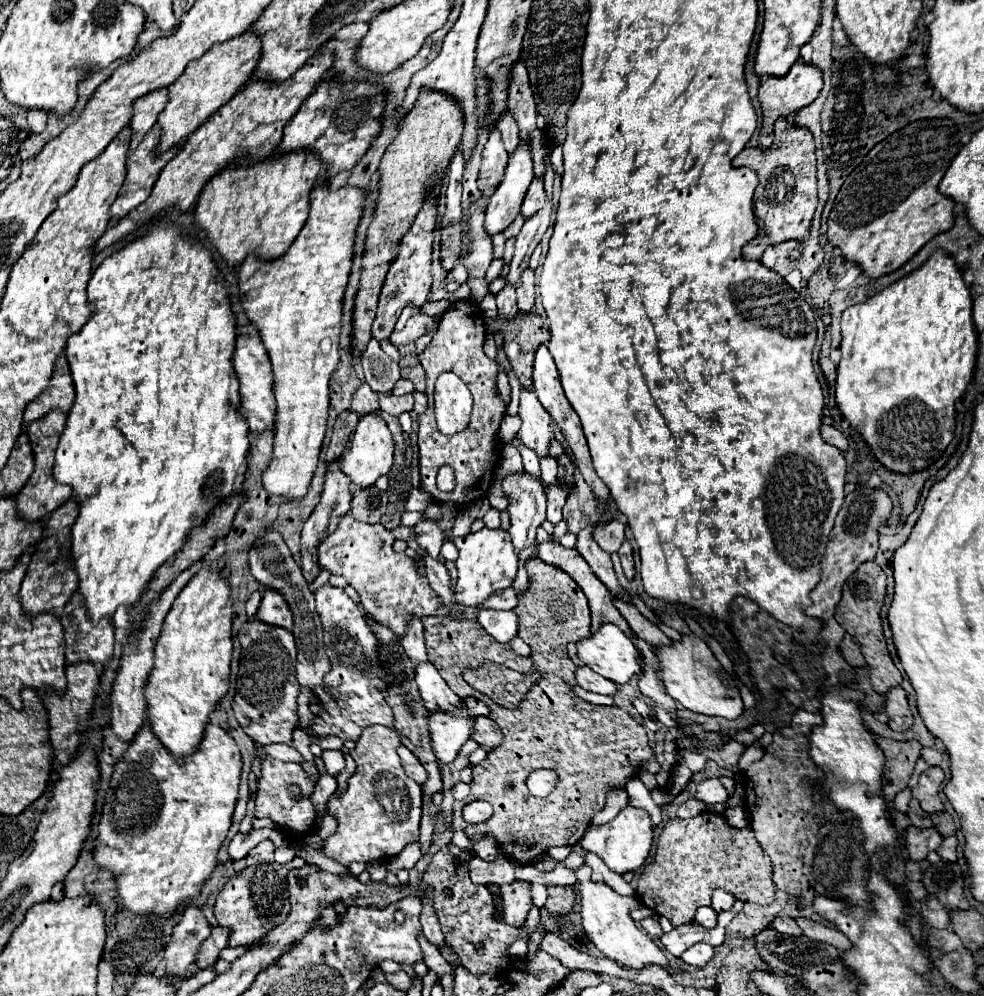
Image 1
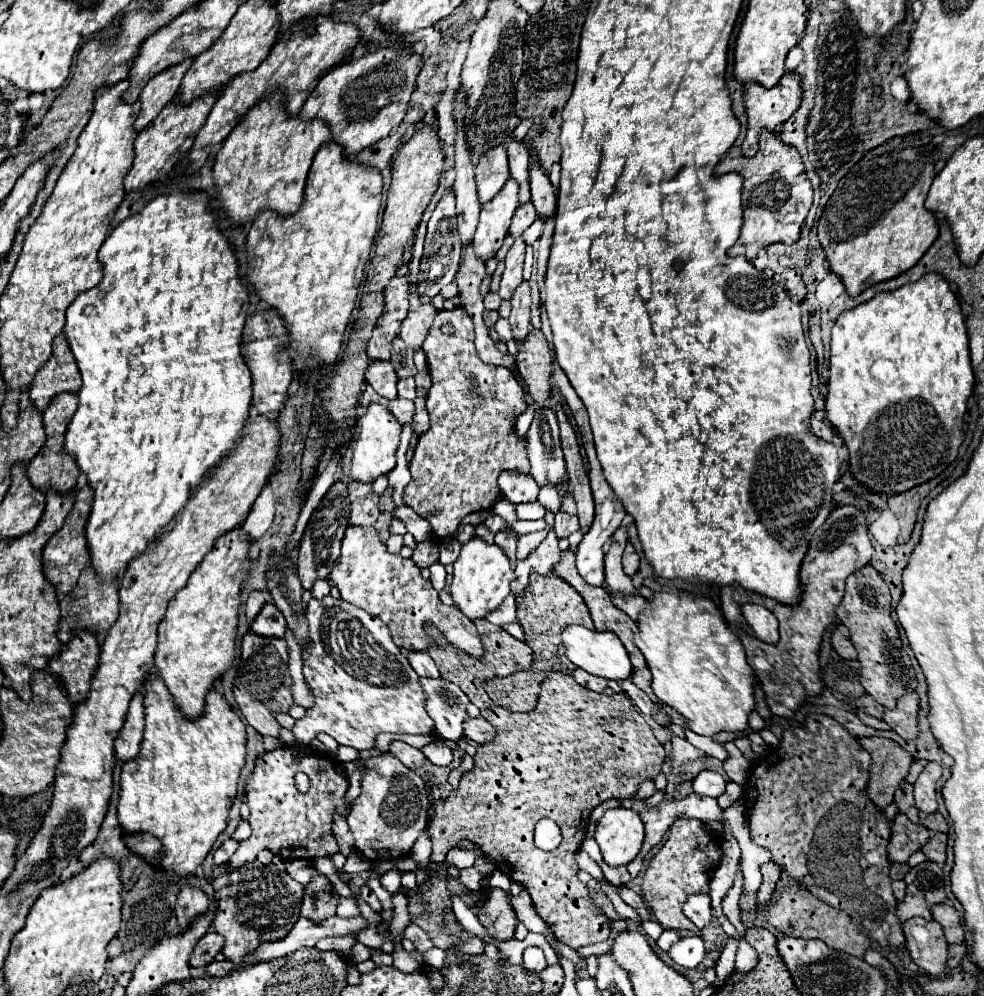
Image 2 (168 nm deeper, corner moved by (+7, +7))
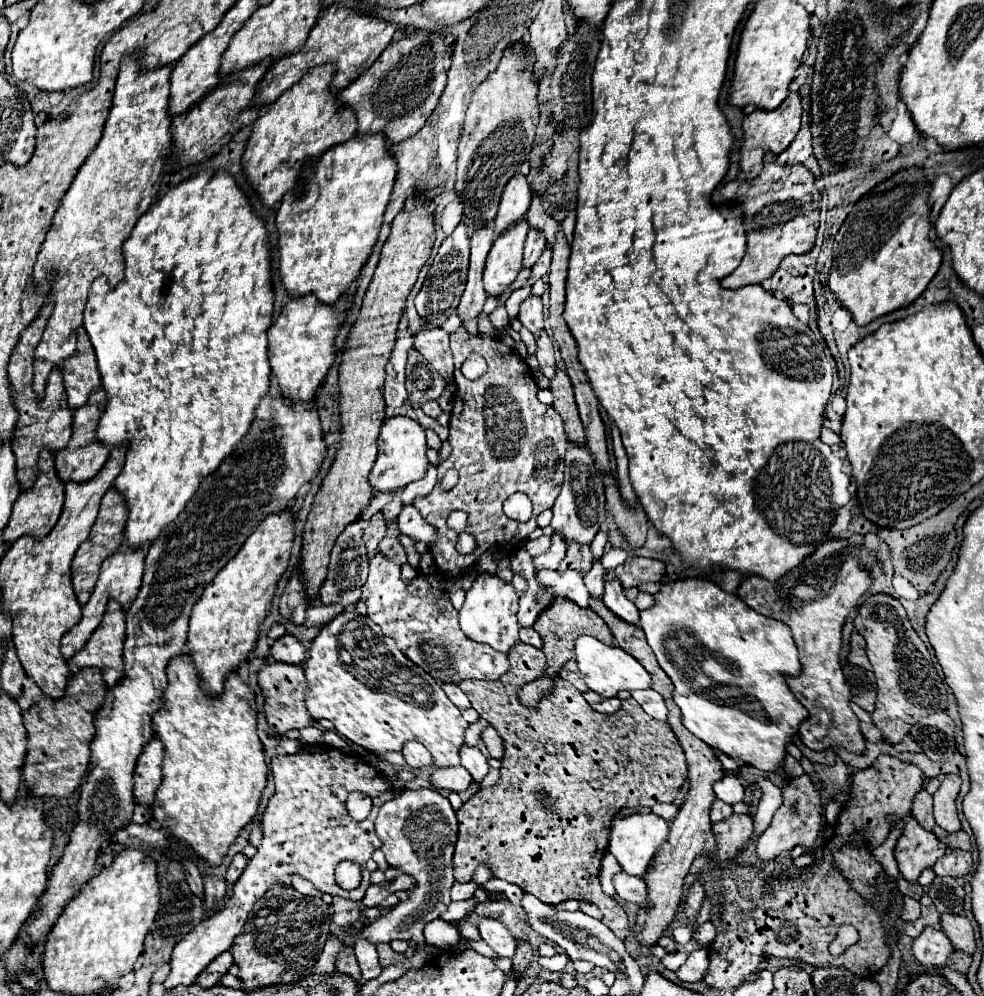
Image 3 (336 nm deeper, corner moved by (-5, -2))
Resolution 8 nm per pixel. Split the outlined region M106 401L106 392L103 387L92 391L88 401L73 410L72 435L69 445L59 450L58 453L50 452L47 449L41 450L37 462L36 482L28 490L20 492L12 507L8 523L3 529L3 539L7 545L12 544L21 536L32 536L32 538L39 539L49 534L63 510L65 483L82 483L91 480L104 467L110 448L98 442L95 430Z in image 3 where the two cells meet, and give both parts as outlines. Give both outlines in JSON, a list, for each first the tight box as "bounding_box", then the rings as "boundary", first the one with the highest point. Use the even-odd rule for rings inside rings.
[{"bounding_box":[53,387,110,483],"boundary":[[[100,387],[92,391],[83,406],[73,410],[71,441],[64,449],[53,453],[55,472],[62,483],[82,483],[91,480],[107,462],[110,448],[100,444],[95,435],[96,425],[106,406],[106,401],[106,392],[103,387]]]},{"bounding_box":[3,449,65,545],"boundary":[[[47,449],[41,450],[37,468],[38,474],[34,486],[20,492],[12,507],[8,523],[3,529],[3,539],[7,545],[12,544],[21,536],[32,536],[32,538],[36,539],[43,538],[54,528],[60,513],[62,513],[65,499],[65,483],[62,483],[58,479],[58,475],[56,475],[53,452]]]}]

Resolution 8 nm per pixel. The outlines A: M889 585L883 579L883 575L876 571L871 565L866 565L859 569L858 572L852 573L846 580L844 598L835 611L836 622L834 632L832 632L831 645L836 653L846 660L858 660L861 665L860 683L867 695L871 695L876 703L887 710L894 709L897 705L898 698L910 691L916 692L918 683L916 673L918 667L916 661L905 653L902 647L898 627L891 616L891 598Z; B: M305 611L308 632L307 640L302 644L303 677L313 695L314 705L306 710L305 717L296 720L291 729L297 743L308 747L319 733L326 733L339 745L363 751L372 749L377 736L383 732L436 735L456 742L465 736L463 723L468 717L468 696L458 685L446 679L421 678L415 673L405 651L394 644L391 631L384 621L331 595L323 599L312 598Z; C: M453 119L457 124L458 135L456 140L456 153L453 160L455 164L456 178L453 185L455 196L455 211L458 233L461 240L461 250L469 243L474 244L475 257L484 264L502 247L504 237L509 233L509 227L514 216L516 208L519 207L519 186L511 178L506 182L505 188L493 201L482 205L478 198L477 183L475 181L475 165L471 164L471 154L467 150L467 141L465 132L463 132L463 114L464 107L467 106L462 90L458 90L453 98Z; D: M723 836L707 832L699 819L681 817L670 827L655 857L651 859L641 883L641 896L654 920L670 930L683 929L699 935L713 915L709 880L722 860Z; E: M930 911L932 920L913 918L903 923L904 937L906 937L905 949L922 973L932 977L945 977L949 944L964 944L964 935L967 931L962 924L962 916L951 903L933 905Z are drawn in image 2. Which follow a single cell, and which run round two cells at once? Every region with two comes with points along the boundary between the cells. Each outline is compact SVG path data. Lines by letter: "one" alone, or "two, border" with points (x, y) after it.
A: two, border (838, 622), (847, 629), (857, 659)
B: two, border (420, 677), (419, 681), (426, 696), (424, 706), (433, 720), (435, 734)
C: two, border (482, 205), (478, 213), (473, 242)
D: two, border (707, 891), (691, 893), (685, 899), (682, 906), (683, 914), (700, 930)
E: two, border (932, 920), (939, 924), (944, 940), (948, 944)

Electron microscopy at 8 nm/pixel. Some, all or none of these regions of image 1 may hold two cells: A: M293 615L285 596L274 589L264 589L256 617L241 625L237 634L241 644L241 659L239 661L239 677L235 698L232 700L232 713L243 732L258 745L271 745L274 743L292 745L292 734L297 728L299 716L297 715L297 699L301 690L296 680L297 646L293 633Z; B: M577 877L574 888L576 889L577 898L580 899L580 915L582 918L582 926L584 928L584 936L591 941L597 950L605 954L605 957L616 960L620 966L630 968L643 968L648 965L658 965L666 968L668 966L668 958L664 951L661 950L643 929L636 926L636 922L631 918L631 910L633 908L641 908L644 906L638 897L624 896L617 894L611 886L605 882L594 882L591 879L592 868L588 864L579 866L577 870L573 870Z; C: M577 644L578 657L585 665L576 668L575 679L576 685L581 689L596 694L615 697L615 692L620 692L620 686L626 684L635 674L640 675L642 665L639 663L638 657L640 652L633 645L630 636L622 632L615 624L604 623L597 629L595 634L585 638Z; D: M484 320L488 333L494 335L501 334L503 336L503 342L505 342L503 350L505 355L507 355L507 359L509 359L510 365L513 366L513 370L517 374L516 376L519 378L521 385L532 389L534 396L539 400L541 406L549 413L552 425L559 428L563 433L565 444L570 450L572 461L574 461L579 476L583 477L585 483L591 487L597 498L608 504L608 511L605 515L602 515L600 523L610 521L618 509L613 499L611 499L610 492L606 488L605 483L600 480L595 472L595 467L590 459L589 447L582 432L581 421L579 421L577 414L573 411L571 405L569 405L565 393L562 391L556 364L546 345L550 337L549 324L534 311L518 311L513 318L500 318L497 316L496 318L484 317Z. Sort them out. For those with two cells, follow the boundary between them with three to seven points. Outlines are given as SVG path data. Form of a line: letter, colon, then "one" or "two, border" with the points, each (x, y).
A: two, border (256, 617), (266, 623), (285, 627), (289, 631)
B: one
C: two, border (585, 665), (588, 665), (600, 675), (614, 681), (619, 686)
D: two, border (545, 344), (541, 343), (533, 353), (532, 388)

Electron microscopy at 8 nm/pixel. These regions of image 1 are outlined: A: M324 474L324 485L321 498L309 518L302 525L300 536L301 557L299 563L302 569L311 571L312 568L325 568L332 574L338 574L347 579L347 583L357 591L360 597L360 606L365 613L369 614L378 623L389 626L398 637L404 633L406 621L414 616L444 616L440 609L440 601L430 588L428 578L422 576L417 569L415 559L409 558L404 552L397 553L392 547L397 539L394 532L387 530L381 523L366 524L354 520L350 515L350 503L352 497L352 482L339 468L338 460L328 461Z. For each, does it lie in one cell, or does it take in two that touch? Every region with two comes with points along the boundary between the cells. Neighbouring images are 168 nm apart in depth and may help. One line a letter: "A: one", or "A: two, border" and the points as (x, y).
A: two, border (349, 513), (345, 513), (337, 521), (336, 527), (316, 546), (318, 565)

